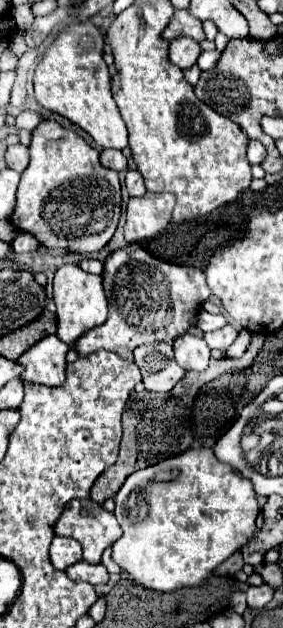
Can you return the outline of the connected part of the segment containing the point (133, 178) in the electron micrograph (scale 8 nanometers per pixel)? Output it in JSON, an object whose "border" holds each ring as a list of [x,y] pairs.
{"border":[[[127,171],[127,177],[125,177],[125,185],[127,185],[127,191],[131,197],[141,197],[145,195],[145,181],[143,181],[143,175],[139,171]]]}

